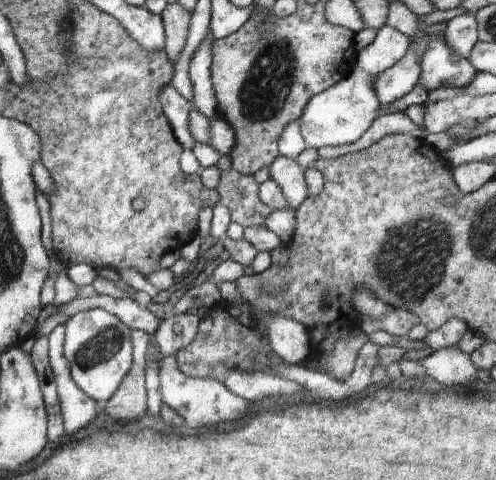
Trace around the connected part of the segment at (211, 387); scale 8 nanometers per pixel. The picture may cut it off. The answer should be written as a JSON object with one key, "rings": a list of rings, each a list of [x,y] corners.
{"rings":[[[175,356],[163,358],[159,366],[159,392],[164,405],[174,410],[188,426],[206,426],[226,420],[236,420],[244,416],[246,404],[244,398],[236,396],[216,378],[189,378],[182,374]]]}

